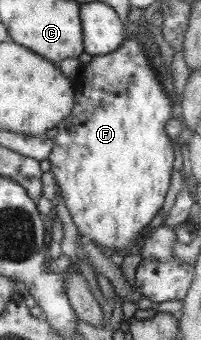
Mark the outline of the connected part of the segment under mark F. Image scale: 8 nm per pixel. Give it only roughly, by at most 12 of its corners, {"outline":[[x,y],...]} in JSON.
{"outline":[[125,39],[74,77],[47,159],[117,261],[157,215],[171,107]]}

